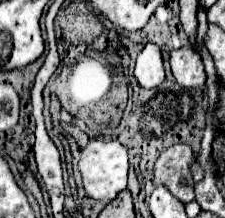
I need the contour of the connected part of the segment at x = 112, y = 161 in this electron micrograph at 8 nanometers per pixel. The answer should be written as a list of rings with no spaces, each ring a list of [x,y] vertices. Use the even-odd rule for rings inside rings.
[[[91,140],[79,156],[79,172],[87,196],[111,202],[117,192],[127,188],[129,158],[127,150],[119,142]]]

